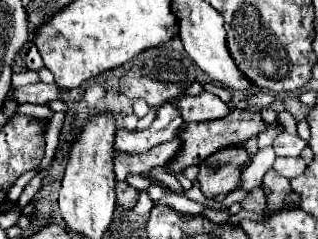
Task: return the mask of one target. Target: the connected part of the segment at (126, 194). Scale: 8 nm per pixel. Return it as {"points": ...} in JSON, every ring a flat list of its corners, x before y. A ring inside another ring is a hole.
{"points":[[117,183,117,201,119,201,119,205,121,205,121,209,123,211,129,211,129,209,133,209,133,205,137,203,137,197,139,197,139,193,133,189,133,187,129,187,127,183]]}

